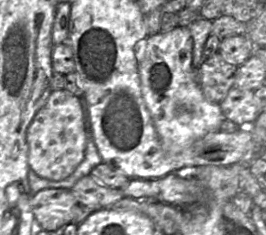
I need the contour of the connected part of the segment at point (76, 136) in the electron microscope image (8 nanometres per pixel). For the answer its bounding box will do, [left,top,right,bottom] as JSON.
[26,90,86,181]

